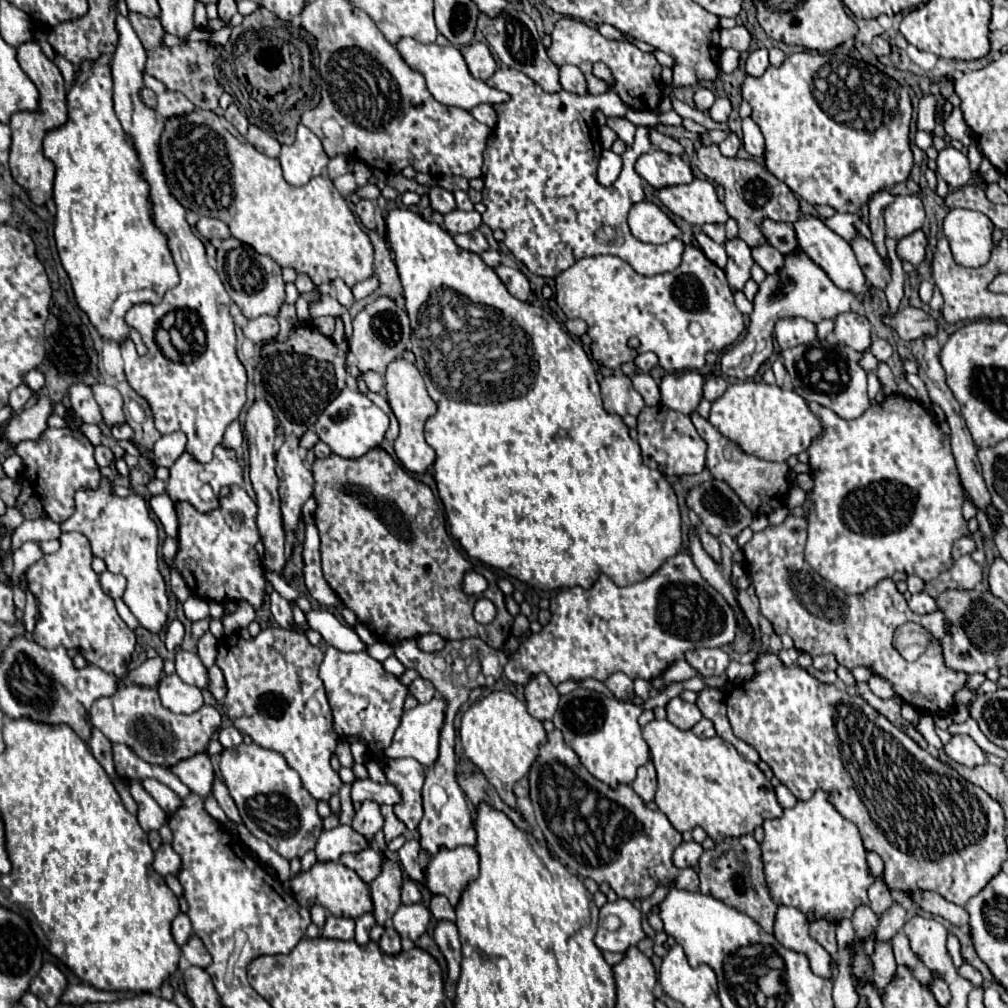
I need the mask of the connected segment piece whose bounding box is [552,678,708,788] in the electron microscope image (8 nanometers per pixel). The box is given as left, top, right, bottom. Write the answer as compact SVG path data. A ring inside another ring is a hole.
M692 678L688 682L672 684L664 692L660 692L656 698L648 698L643 706L632 704L632 702L622 702L618 698L608 698L604 694L598 694L588 688L576 688L570 694L560 696L560 706L554 714L554 726L564 734L564 742L580 756L580 762L586 766L586 770L602 780L608 786L618 786L620 782L630 784L636 778L636 770L644 766L650 758L648 744L642 738L642 730L638 718L646 709L664 706L670 698L678 696L682 690L696 690L700 692L702 688L708 688L704 680Z

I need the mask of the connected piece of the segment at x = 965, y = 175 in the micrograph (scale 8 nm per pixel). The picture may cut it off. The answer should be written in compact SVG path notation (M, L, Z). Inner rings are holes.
M950 144L938 152L936 162L938 162L936 172L940 172L940 176L948 182L950 188L962 188L964 184L972 182L972 170L968 168L968 158Z

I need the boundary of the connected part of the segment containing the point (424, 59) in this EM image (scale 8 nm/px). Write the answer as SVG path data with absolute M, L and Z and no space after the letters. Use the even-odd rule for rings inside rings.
M402 38L396 44L396 50L410 68L414 68L416 72L420 72L426 78L426 86L428 86L430 94L446 106L458 106L458 108L464 108L464 110L472 110L478 104L498 104L498 102L508 100L508 94L498 92L498 90L486 86L486 82L472 78L466 62L464 62L464 56L454 46L420 44L414 38Z

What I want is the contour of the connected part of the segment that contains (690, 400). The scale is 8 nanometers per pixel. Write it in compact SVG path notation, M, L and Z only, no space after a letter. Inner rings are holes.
M700 372L664 374L660 378L662 404L676 412L690 414L702 400L702 386L704 386L704 374Z

